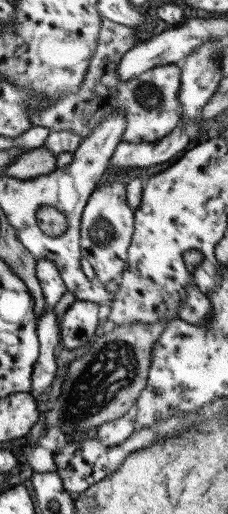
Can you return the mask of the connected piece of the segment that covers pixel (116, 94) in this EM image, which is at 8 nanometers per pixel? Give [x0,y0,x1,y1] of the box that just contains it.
[28,17,182,143]

